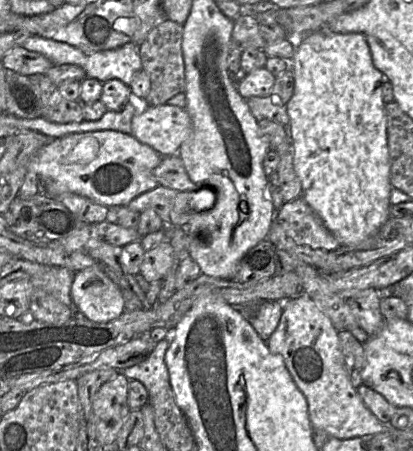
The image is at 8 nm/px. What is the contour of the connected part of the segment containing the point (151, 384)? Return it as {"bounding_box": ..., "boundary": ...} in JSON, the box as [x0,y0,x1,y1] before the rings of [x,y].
{"bounding_box":[120,330,173,396],"boundary":[[[168,330],[167,337],[158,342],[151,354],[141,363],[120,372],[129,380],[141,382],[150,396],[156,396],[163,387],[171,388],[169,374],[165,364],[165,354],[173,339],[173,331]]]}

